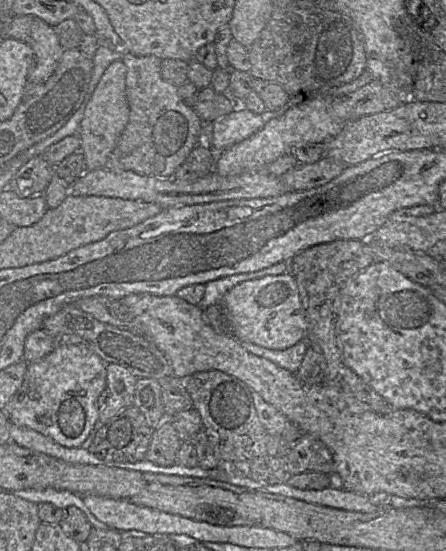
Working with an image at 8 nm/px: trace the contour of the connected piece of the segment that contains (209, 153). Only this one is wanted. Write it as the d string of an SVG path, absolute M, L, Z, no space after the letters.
M196 145L187 160L177 169L173 177L186 182L195 182L217 173L218 158L225 151L217 152L211 148Z

